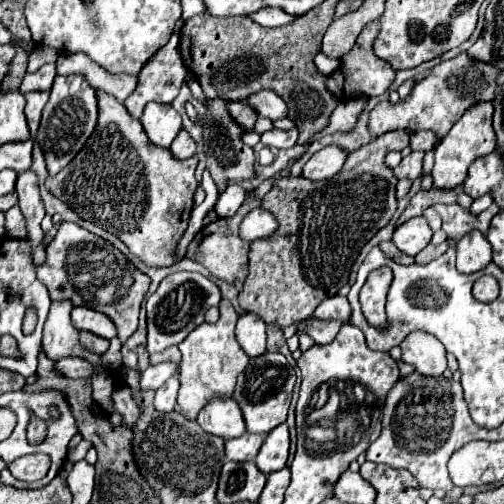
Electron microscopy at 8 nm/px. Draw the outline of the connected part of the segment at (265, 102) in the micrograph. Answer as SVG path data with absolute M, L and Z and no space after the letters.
M268 88L256 92L254 96L248 96L244 102L252 110L256 110L260 116L266 116L270 120L286 118L286 104L284 104L284 100L276 92L268 90Z

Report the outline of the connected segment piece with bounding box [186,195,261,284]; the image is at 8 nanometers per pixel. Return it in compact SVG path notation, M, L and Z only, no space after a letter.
M249 195L242 204L242 208L232 218L218 218L214 222L210 222L208 226L204 226L194 236L194 240L188 244L186 256L190 260L194 260L194 262L200 262L218 280L228 280L230 284L234 280L244 280L246 278L246 272L248 272L248 250L250 250L250 242L246 242L246 240L242 240L238 236L238 228L240 228L240 222L244 220L244 216L250 210L254 210L254 208L260 206L261 199Z

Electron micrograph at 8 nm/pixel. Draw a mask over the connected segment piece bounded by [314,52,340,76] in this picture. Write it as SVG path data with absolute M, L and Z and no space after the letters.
M318 52L316 54L316 58L314 58L314 62L316 62L316 68L324 74L324 76L330 76L336 68L338 68L338 60L334 60L334 58L328 58L326 54L322 54L322 52Z

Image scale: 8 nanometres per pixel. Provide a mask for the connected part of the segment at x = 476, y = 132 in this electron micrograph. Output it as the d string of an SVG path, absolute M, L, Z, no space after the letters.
M476 104L474 108L470 108L470 112L464 112L464 116L438 142L438 146L434 148L436 160L434 160L434 168L432 168L434 188L450 190L450 188L462 186L462 182L466 180L466 174L468 174L468 166L474 160L494 152L496 134L494 134L494 128L492 128L492 112L494 112L492 104Z

